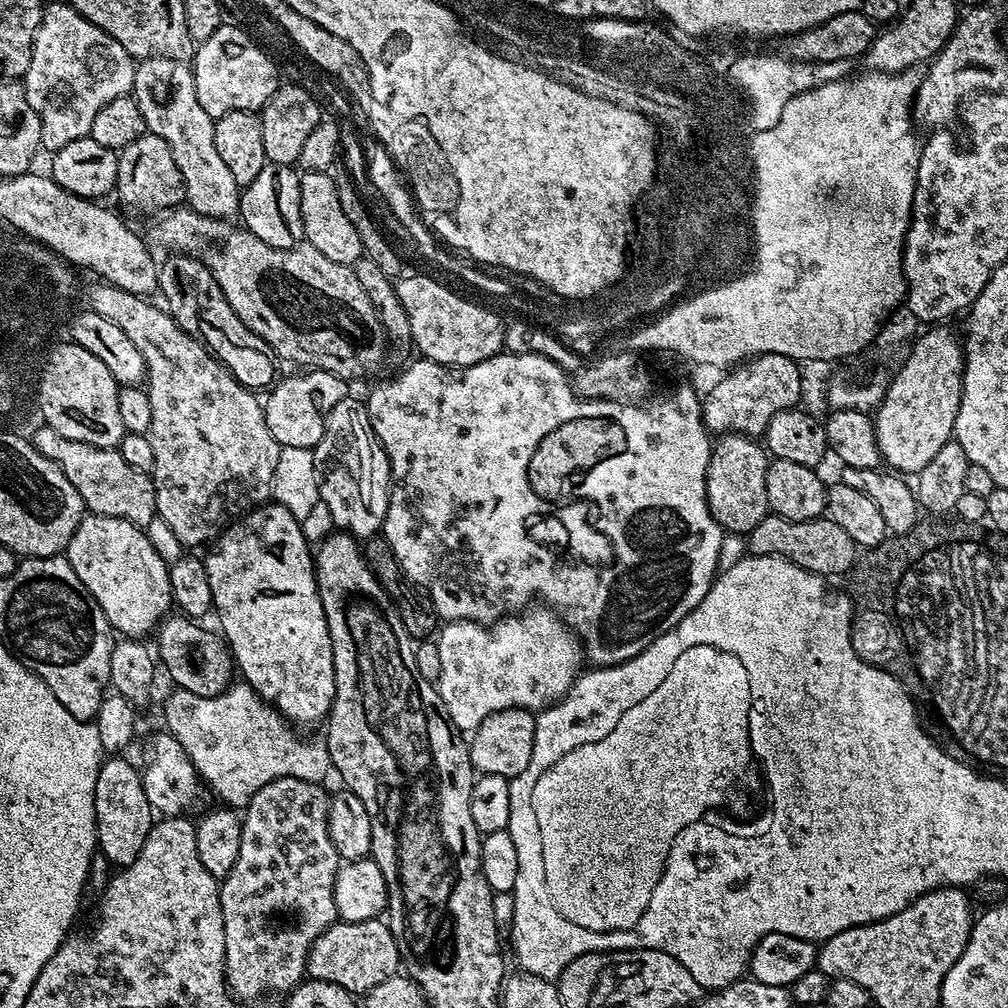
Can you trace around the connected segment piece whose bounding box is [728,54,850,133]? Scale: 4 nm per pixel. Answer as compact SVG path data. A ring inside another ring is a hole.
M783 54L777 56L740 56L729 63L732 76L739 81L740 92L743 98L749 102L749 118L747 123L753 133L762 130L770 130L778 126L778 118L782 116L782 110L786 110L786 102L803 92L809 92L812 88L825 84L827 80L838 80L845 75L850 68L849 61L838 60L817 64L802 60L790 60Z

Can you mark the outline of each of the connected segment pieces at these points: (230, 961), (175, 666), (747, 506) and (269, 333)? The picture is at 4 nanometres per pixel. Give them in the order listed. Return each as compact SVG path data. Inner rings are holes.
M278 778L274 782L262 786L262 790L258 790L258 794L254 794L254 798L249 802L248 807L243 809L242 823L240 825L242 842L238 846L238 862L234 862L234 870L230 870L230 874L219 881L220 905L222 906L222 918L226 930L226 966L224 967L224 975L228 987L237 1001L253 1000L253 1002L256 1002L269 994L280 994L276 992L287 994L292 989L297 988L305 979L308 966L308 951L311 950L313 942L318 938L318 934L322 934L330 925L337 923L334 882L336 881L336 871L340 869L342 861L340 855L334 850L334 842L330 842L330 834L328 833L329 793L324 792L324 787L323 783L306 782L302 778Z
M183 614L169 615L160 621L154 633L154 652L163 671L164 668L168 671L168 676L176 688L186 690L190 694L198 694L202 698L210 698L222 694L233 683L234 661L223 635L215 631L212 633L200 624L203 623Z
M730 432L713 443L712 457L706 470L706 498L710 514L725 533L750 533L758 522L762 522L762 518L770 515L766 498L766 470L769 463L769 453L759 439Z
M177 206L153 220L156 221L152 224L151 243L203 260L214 274L234 314L238 314L238 318L242 318L242 322L246 322L246 326L258 334L258 338L265 340L281 361L304 364L300 366L317 372L329 372L342 380L354 382L354 374L367 377L370 366L377 362L376 358L386 356L386 337L374 310L374 302L370 302L366 290L362 290L355 271L349 265L330 262L330 258L324 257L307 242L297 248L266 246L262 238L254 238L247 228L231 228L228 220L211 220L209 216L198 214L187 206Z

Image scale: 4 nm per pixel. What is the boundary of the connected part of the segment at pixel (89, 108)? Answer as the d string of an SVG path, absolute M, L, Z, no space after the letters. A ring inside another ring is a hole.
M67 2L48 4L42 14L42 22L36 31L30 70L22 78L26 98L41 122L41 142L49 153L56 153L66 142L74 142L78 138L89 135L94 126L94 118L98 118L98 110L106 106L106 102L114 102L114 98L131 93L136 64L134 57L126 54L122 46L110 34L106 34L94 22L90 22L78 10L74 10Z

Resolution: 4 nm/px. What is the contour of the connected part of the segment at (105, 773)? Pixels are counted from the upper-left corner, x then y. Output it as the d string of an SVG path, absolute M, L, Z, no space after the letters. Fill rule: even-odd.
M120 754L105 759L100 765L98 782L94 786L94 814L96 815L96 843L99 855L103 856L112 866L127 866L138 858L146 838L154 823L154 810L146 798L143 775L125 757Z

